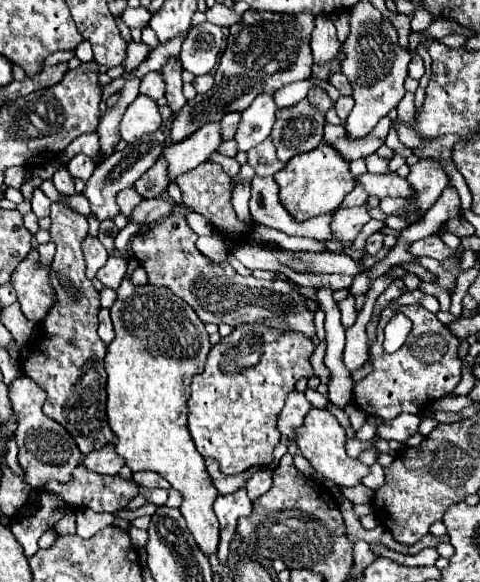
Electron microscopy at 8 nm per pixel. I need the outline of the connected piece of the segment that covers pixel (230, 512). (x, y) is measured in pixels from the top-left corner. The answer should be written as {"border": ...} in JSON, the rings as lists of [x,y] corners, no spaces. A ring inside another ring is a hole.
{"border":[[[246,488],[242,492],[234,494],[218,494],[214,502],[216,516],[220,520],[220,544],[218,544],[218,558],[220,564],[226,564],[226,558],[230,554],[230,540],[236,532],[236,520],[240,516],[248,516],[252,512],[252,500],[246,494]]]}

